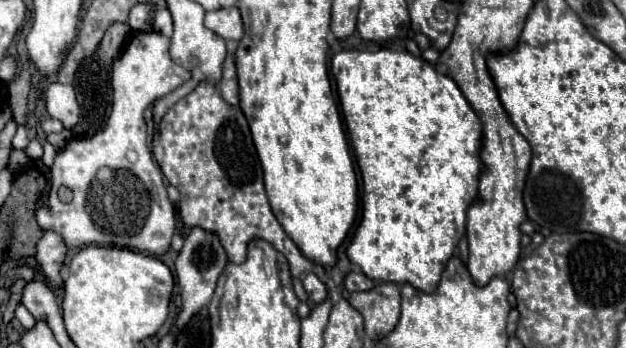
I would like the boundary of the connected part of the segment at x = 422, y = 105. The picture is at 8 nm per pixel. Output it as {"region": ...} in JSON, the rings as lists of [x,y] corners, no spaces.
{"region":[[[382,47],[377,52],[371,50],[341,50],[333,56],[331,60],[331,72],[335,74],[337,82],[337,94],[341,102],[341,110],[345,116],[345,126],[349,132],[349,140],[355,152],[355,160],[359,166],[362,178],[362,205],[361,220],[359,226],[353,232],[353,238],[347,246],[347,256],[353,264],[357,264],[367,278],[375,282],[407,282],[415,286],[417,290],[423,292],[433,292],[441,280],[441,272],[447,264],[447,260],[453,256],[455,246],[459,238],[465,234],[465,218],[467,218],[467,208],[469,204],[477,198],[477,184],[479,184],[479,170],[481,170],[481,160],[479,160],[479,150],[481,150],[481,132],[483,124],[461,94],[459,86],[455,84],[453,78],[439,74],[429,62],[423,58],[415,58],[407,51],[395,51],[390,47]]]}

